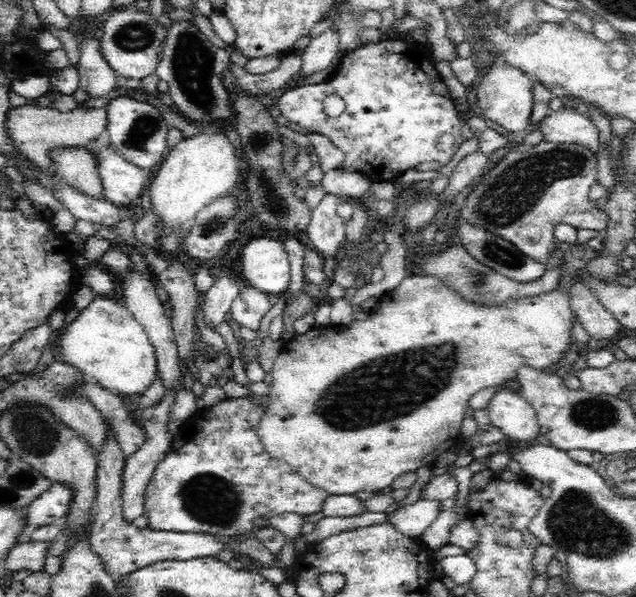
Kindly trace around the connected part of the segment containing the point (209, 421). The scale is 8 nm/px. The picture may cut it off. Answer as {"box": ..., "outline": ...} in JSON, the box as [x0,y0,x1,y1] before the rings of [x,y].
{"box":[144,397,328,540],"outline":[[[240,397],[239,399],[227,398],[216,405],[212,405],[210,409],[202,409],[196,411],[195,415],[186,421],[183,429],[173,435],[173,443],[170,452],[165,459],[160,461],[157,469],[154,471],[150,483],[145,491],[144,507],[145,515],[148,517],[148,528],[153,531],[174,531],[177,533],[196,533],[208,536],[216,536],[226,540],[233,536],[246,534],[254,529],[252,521],[255,517],[272,518],[281,513],[299,513],[300,515],[309,515],[321,511],[324,500],[328,497],[328,493],[302,478],[292,467],[278,459],[275,459],[265,447],[262,445],[258,436],[258,427],[262,417],[266,413],[266,407],[255,405],[250,398]]]}

